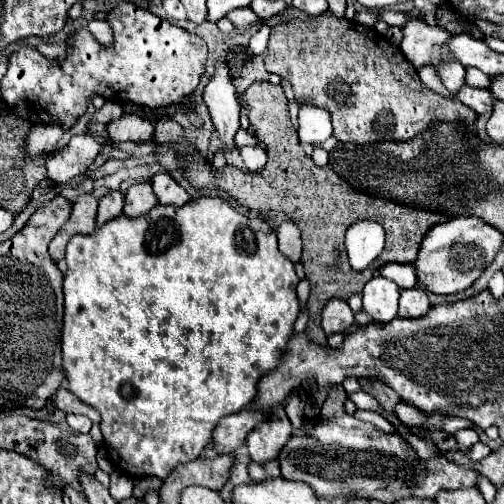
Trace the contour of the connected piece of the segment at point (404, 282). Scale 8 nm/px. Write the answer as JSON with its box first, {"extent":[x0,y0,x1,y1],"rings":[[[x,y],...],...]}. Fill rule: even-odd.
{"extent":[381,263,419,289],"rings":[[[389,263],[381,269],[381,275],[395,281],[399,285],[399,289],[411,289],[411,287],[419,285],[415,267],[411,263]]]}

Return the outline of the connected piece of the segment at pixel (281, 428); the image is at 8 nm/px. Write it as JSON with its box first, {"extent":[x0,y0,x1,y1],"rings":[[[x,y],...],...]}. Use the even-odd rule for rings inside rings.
{"extent":[247,407,293,463],"rings":[[[277,407],[269,423],[255,427],[255,431],[247,435],[249,457],[255,463],[267,463],[271,459],[277,459],[287,439],[291,439],[291,433],[293,433],[291,421],[287,419],[283,407]]]}

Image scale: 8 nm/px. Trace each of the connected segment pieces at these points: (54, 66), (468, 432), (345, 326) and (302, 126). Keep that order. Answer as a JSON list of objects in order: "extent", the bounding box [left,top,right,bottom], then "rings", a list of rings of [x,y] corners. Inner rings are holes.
[{"extent":[1,3,207,129],"rings":[[[119,3],[117,7],[113,7],[107,21],[111,23],[111,29],[113,29],[111,45],[101,45],[91,35],[91,31],[83,27],[73,33],[73,49],[67,51],[67,59],[61,63],[45,59],[33,47],[19,47],[9,57],[9,67],[1,81],[1,99],[17,115],[29,119],[31,123],[49,121],[49,123],[59,123],[61,127],[69,129],[77,121],[77,117],[85,113],[87,109],[85,101],[89,101],[93,95],[103,95],[113,101],[133,101],[133,103],[156,109],[179,103],[183,97],[195,91],[205,73],[207,60],[207,45],[201,37],[187,33],[185,29],[175,27],[169,21],[159,19],[151,11],[139,9],[133,3]]]},{"extent":[455,428,480,453],"rings":[[[470,428],[457,431],[455,433],[455,439],[457,440],[459,450],[462,453],[466,452],[473,443],[477,443],[480,440],[477,432]],[[457,435],[459,435],[459,437],[457,437]],[[459,439],[461,439],[461,441],[459,441]]]},{"extent":[323,299,355,335],"rings":[[[331,299],[323,309],[323,323],[327,335],[331,333],[347,333],[355,323],[353,311],[345,299]]]},{"extent":[297,105,333,145],"rings":[[[301,105],[299,107],[299,127],[297,127],[297,131],[299,131],[301,143],[319,145],[333,135],[331,117],[321,107]]]}]

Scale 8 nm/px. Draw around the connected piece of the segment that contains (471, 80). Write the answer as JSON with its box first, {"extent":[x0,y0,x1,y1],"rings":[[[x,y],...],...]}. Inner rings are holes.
{"extent":[465,67,491,89],"rings":[[[467,67],[467,75],[465,75],[465,83],[469,87],[483,87],[487,89],[489,83],[491,83],[491,77],[483,75],[479,69],[473,69],[473,67]]]}

